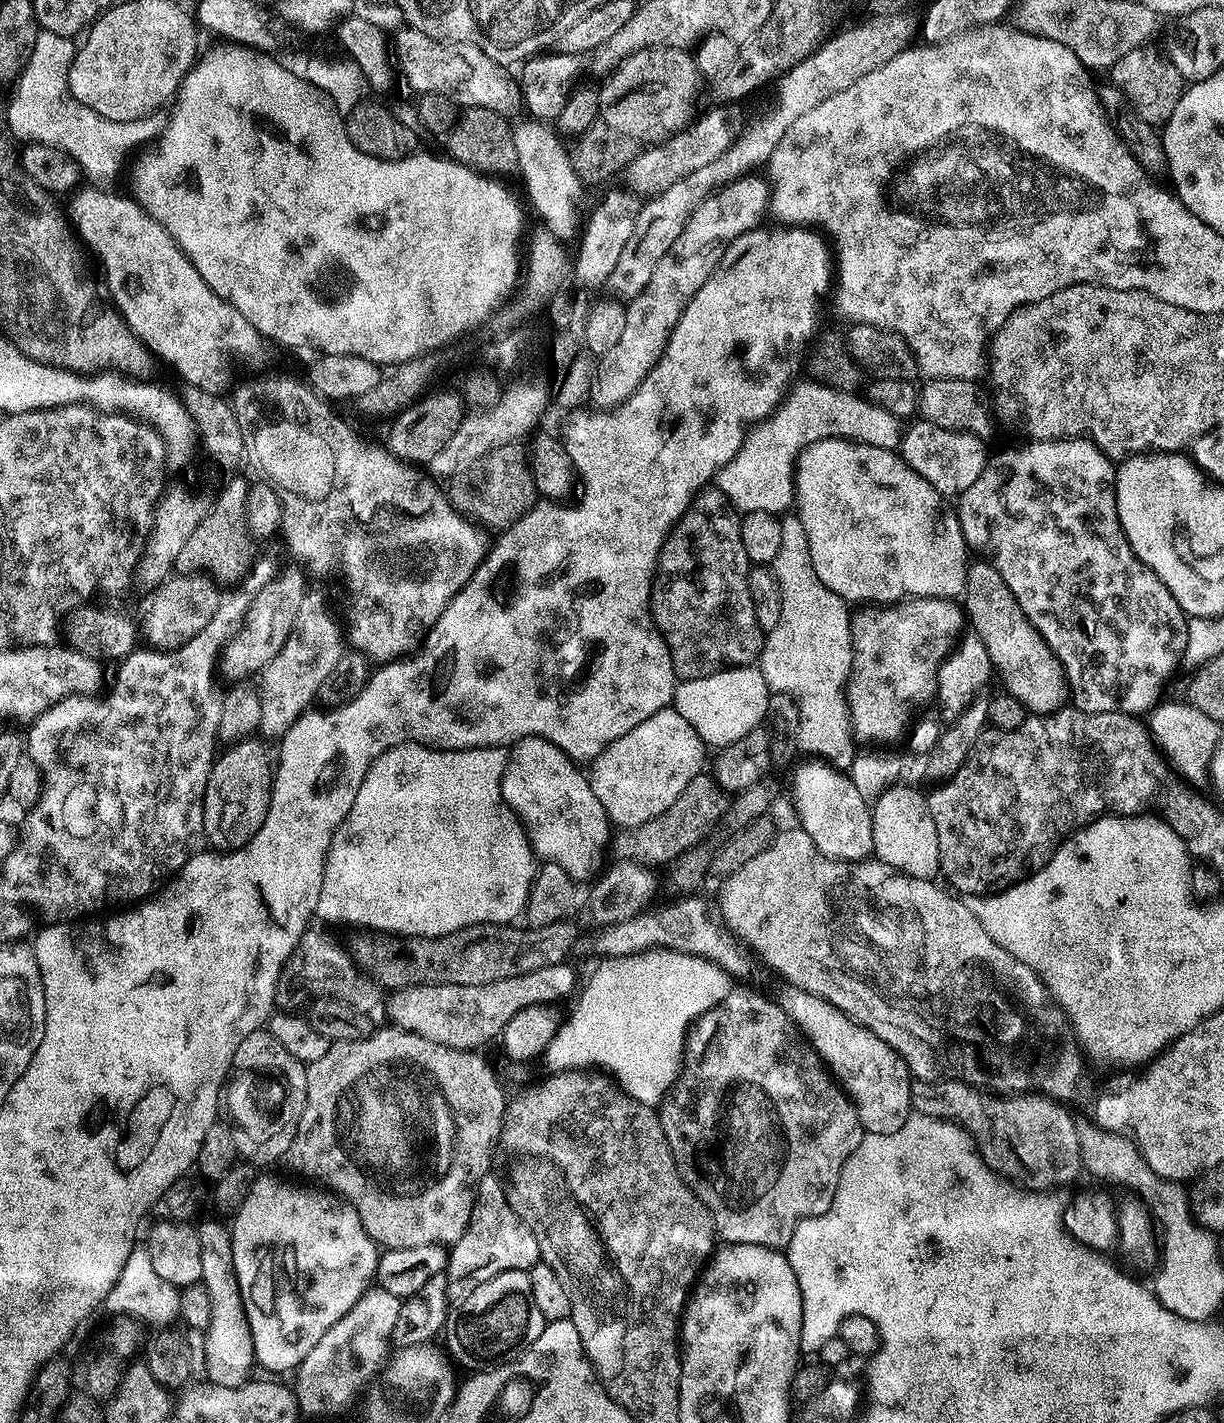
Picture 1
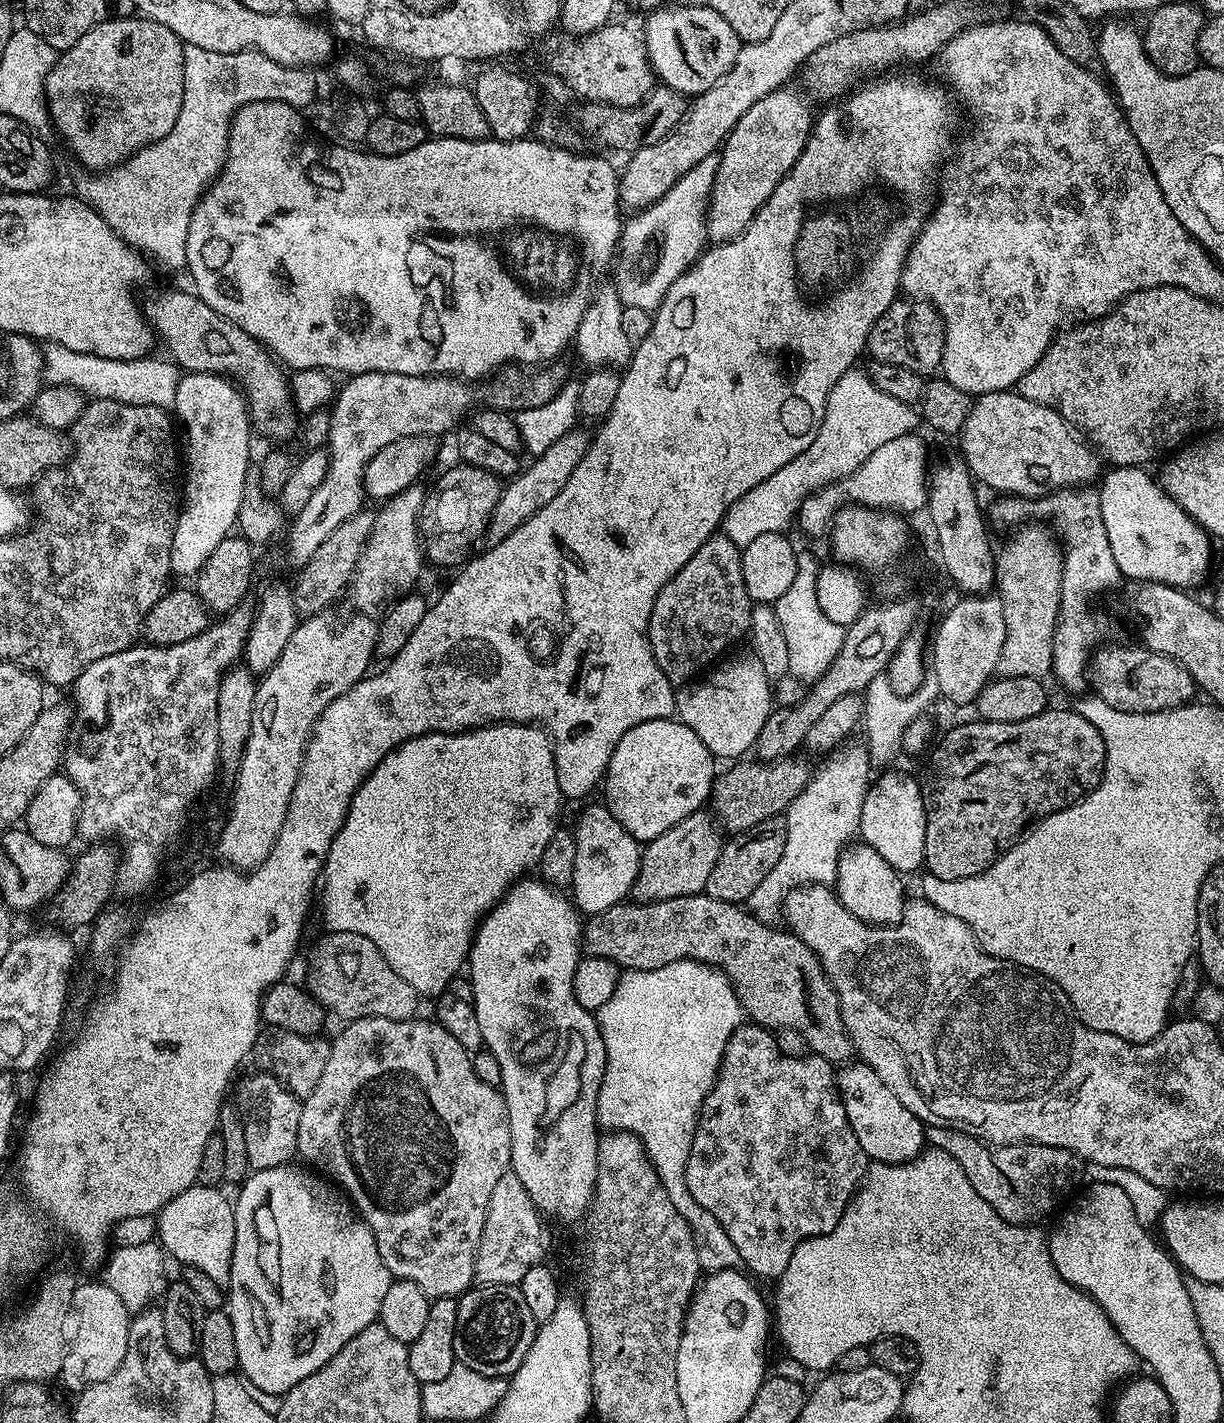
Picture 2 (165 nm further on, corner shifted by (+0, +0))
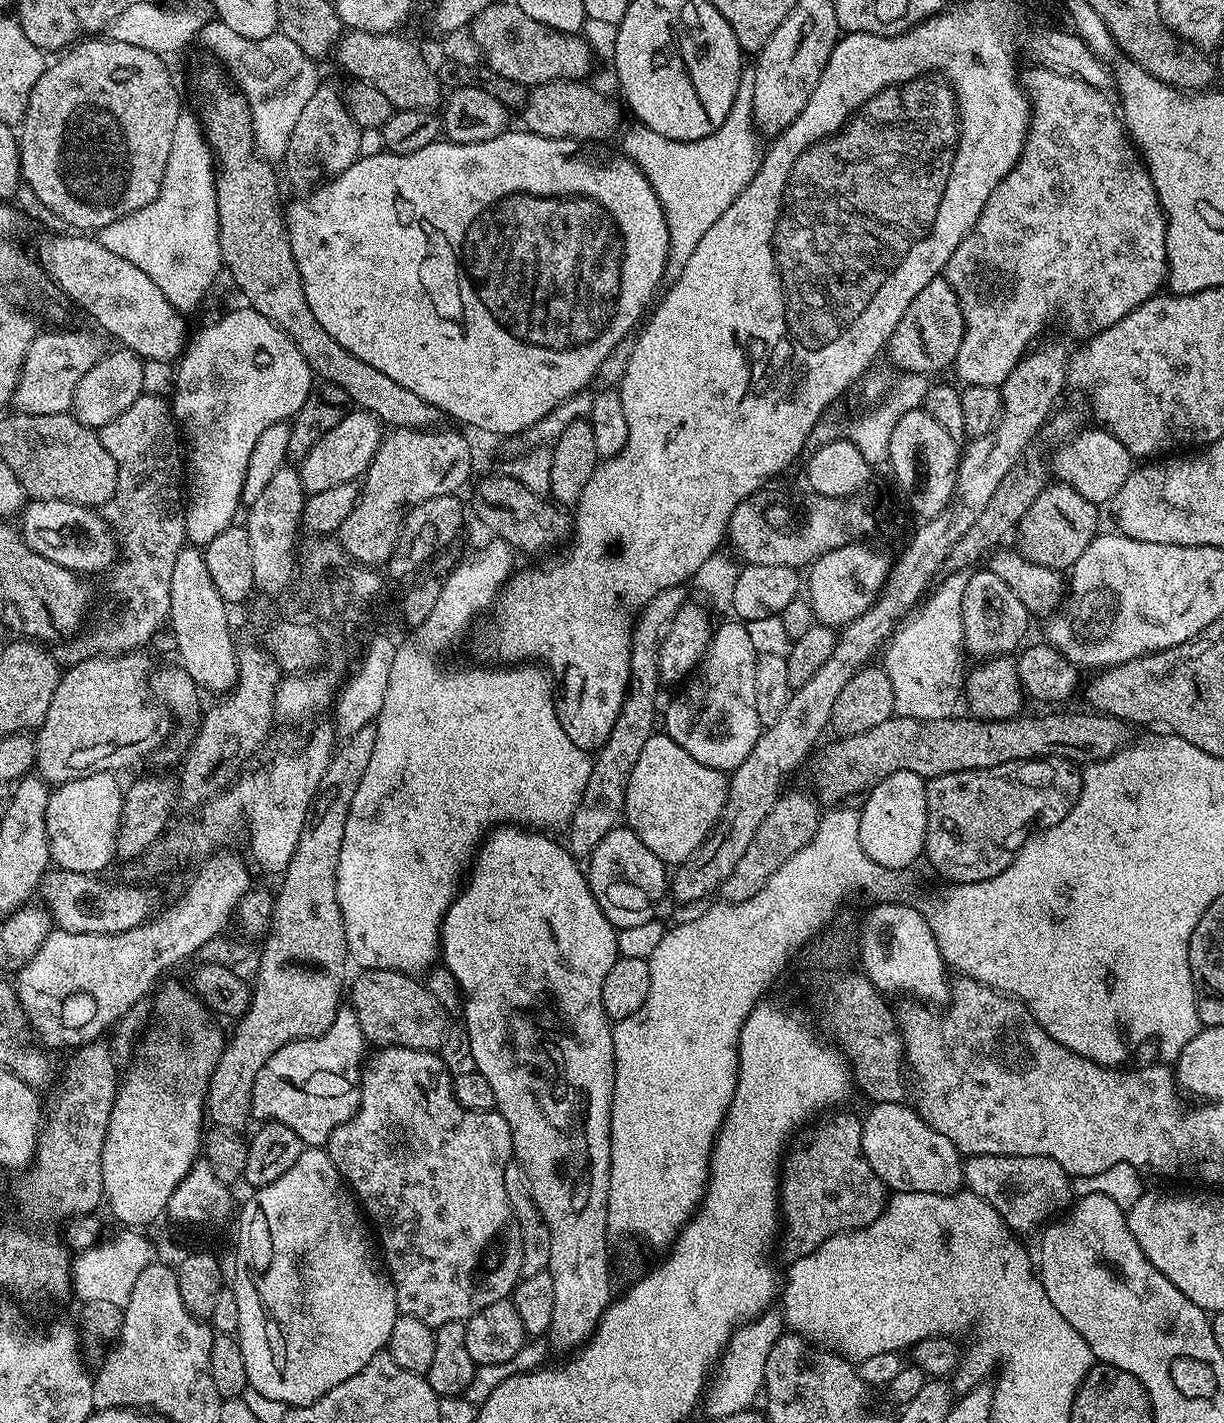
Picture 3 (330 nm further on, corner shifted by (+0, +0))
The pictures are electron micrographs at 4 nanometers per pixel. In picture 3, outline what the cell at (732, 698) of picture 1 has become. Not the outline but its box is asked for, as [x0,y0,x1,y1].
[662,619,762,774]

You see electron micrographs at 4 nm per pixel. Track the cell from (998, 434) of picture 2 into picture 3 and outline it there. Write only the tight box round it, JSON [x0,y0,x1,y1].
[1050,426,1134,506]

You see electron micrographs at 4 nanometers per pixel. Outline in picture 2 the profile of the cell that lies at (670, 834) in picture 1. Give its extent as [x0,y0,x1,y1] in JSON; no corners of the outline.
[710,754,813,834]

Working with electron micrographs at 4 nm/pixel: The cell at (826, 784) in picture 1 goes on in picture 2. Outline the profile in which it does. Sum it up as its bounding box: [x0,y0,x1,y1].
[834,842,906,926]

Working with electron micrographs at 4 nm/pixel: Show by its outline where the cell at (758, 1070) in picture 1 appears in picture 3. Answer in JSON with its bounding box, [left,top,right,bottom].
[780,1112,885,1261]

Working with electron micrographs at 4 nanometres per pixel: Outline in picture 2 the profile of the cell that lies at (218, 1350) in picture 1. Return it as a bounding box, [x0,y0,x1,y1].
[158,1182,236,1289]

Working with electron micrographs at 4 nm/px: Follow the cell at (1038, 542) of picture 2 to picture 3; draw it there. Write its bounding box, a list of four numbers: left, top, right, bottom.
[1019,483,1100,570]

